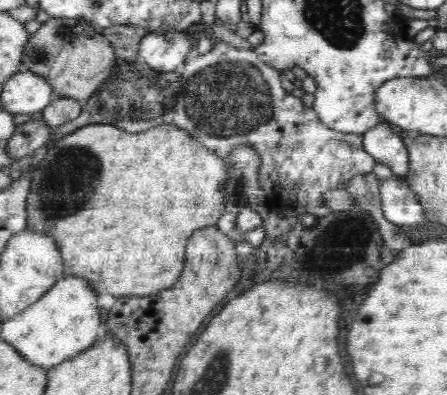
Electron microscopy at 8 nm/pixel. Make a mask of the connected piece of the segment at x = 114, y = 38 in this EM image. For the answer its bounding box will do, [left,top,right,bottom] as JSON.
[101,24,146,61]

